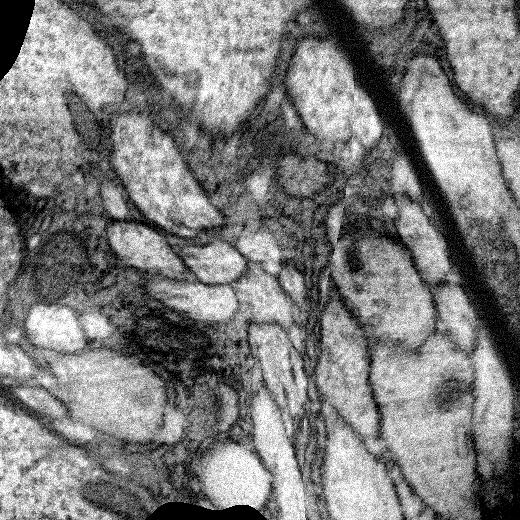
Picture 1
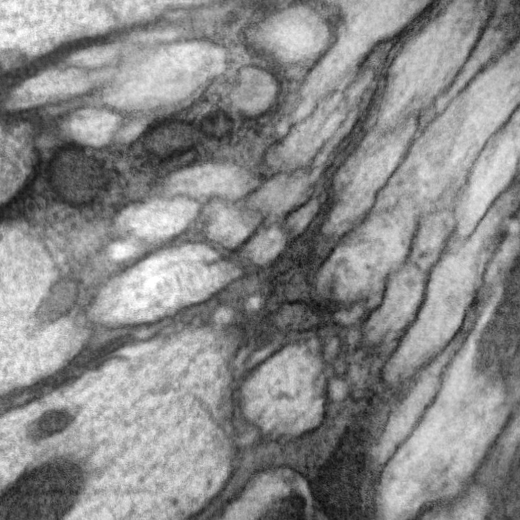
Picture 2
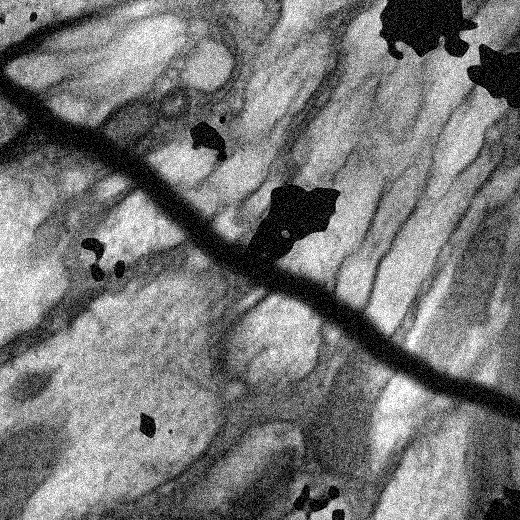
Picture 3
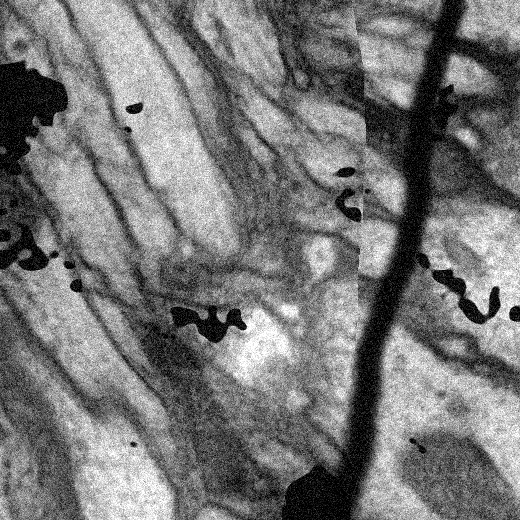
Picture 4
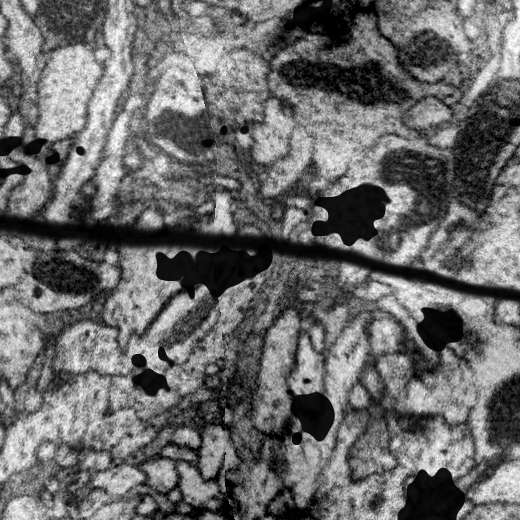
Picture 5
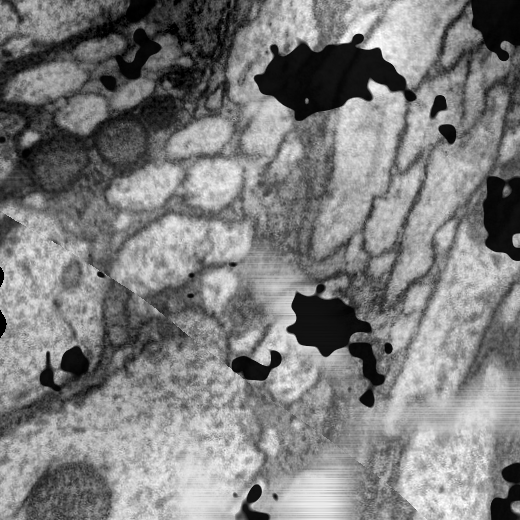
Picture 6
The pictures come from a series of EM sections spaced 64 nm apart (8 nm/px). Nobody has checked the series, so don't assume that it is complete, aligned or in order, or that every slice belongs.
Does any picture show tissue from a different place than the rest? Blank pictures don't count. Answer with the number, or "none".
5

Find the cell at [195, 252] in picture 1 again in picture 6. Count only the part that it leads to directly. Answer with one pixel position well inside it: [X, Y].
[212, 184]

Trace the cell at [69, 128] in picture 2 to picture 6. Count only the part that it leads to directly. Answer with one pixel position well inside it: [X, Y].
[86, 111]

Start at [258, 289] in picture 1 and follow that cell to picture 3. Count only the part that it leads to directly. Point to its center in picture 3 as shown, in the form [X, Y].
[244, 172]

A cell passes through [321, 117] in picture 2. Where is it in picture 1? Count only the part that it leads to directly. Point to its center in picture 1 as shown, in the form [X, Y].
[282, 367]

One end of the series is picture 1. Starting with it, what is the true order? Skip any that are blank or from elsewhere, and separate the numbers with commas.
1, 2, 3, 4, 6

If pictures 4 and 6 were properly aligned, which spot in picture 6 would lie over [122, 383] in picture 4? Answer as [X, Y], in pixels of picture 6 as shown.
[407, 403]

